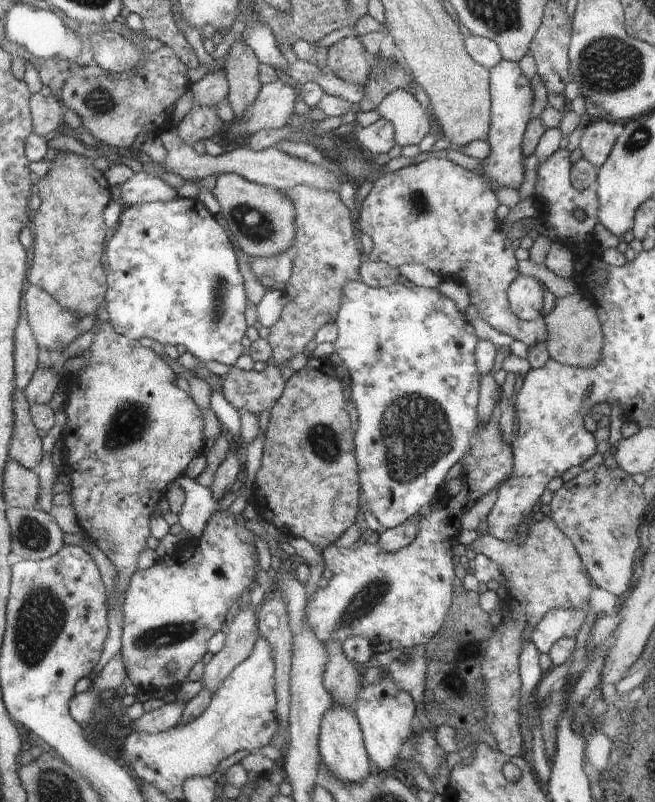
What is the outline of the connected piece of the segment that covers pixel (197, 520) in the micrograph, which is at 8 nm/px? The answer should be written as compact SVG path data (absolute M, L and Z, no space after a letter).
M185 474L180 475L176 484L185 490L186 500L179 516L179 523L188 538L186 544L196 542L205 531L208 519L222 508L222 502L215 499L208 487L200 485Z

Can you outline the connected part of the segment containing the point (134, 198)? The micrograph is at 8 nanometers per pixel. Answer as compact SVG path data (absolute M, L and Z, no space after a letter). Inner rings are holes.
M144 171L134 173L132 177L120 183L120 198L125 206L134 206L138 203L153 203L171 201L176 198L173 190L166 181L146 174Z

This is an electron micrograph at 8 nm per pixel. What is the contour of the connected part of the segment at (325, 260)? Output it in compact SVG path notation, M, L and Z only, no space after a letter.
M296 185L282 192L295 208L295 239L288 250L293 273L282 289L285 305L278 322L270 328L268 340L273 348L271 358L277 364L287 363L302 353L321 326L335 322L342 287L348 280L359 279L362 264L362 249L352 228L351 212L336 191Z

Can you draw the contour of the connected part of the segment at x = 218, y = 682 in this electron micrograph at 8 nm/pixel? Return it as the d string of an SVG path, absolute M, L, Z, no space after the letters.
M250 603L239 610L233 620L224 629L225 645L212 660L205 665L202 686L212 693L222 686L224 680L241 662L244 662L253 651L258 638L256 611L252 612Z

